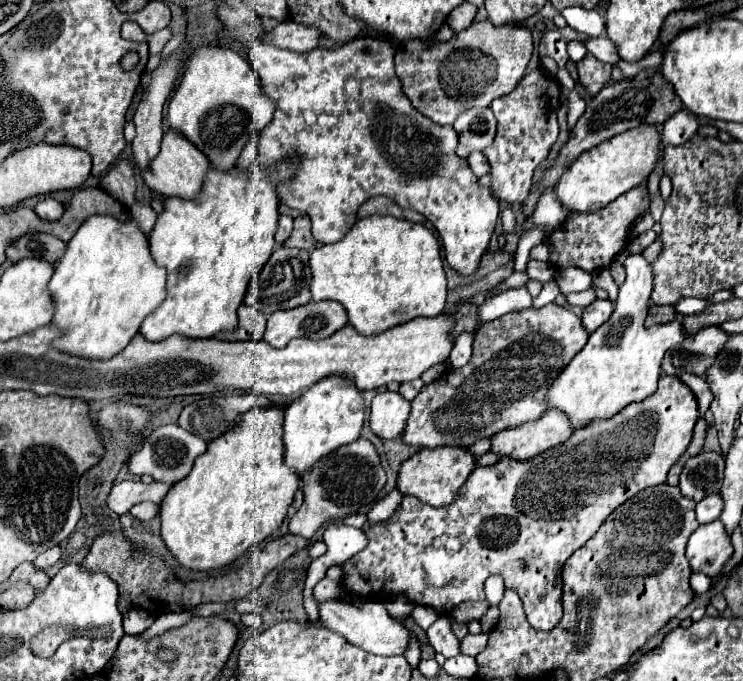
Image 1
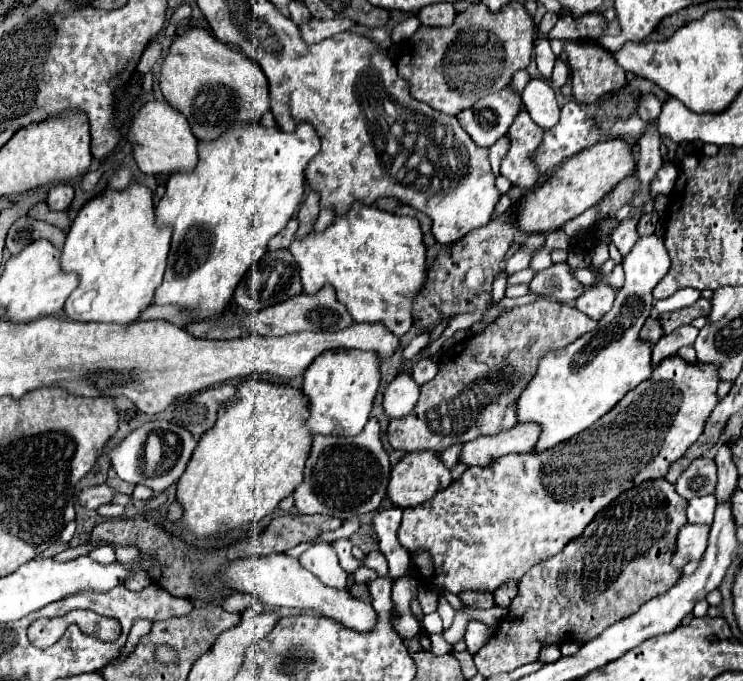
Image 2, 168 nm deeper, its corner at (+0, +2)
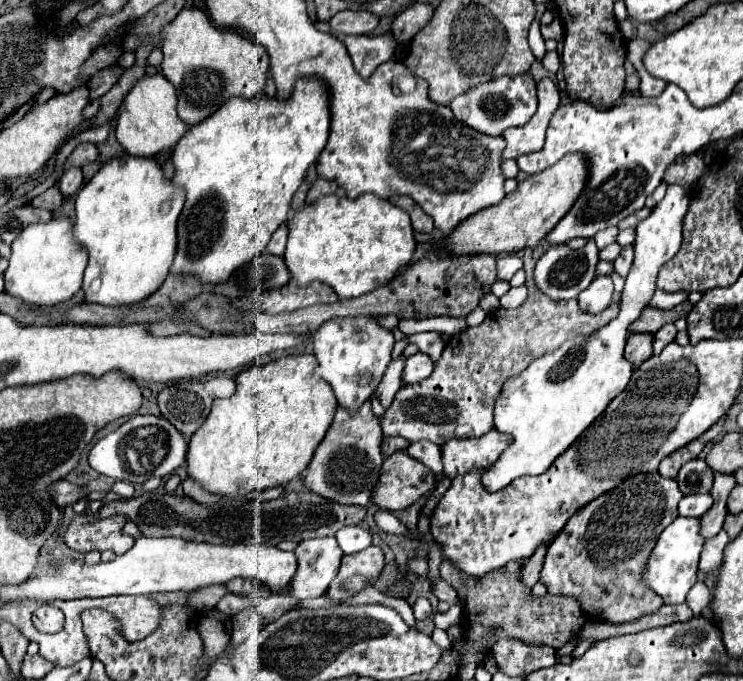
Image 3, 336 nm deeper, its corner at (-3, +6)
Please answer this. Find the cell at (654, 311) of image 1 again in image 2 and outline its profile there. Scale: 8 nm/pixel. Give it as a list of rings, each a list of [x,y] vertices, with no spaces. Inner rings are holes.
[[[651,314],[651,316],[645,320],[639,336],[641,336],[643,340],[649,340],[651,344],[657,344],[657,342],[659,342],[659,338],[663,336],[663,326],[661,326],[657,314]]]

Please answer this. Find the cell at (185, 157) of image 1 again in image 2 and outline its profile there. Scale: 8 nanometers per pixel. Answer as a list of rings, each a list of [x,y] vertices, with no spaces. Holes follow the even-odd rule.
[[[149,102],[133,118],[129,140],[133,142],[133,158],[143,174],[177,174],[191,172],[197,164],[199,140],[193,136],[187,118],[177,110],[171,110],[167,102]]]

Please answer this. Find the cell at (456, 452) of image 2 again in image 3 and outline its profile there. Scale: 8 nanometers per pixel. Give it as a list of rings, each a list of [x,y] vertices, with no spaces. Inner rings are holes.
[[[418,440],[412,442],[406,450],[412,458],[416,458],[418,462],[422,462],[424,466],[428,466],[430,470],[434,470],[436,476],[442,474],[442,454],[440,454],[440,446],[428,442],[428,440]]]

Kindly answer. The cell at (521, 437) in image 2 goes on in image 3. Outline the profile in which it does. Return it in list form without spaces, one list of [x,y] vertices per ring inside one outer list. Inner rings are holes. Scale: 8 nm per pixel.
[[[490,430],[478,438],[452,438],[444,442],[440,446],[444,476],[452,480],[472,470],[490,466],[490,462],[506,450],[506,442],[510,442],[510,438],[502,438],[496,430]]]

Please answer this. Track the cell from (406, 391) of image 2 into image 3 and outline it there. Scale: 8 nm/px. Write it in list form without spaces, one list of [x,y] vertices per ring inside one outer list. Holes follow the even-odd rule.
[[[416,352],[414,356],[410,356],[406,360],[406,366],[404,366],[404,374],[402,374],[402,380],[406,384],[414,384],[414,382],[422,382],[424,378],[428,378],[434,370],[434,362],[430,360],[430,356],[422,354],[422,352]]]

